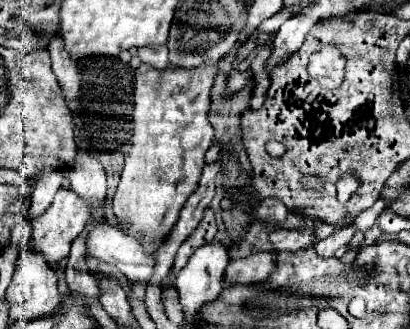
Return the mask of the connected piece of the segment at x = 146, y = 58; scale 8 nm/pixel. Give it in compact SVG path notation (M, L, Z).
M145 45L145 47L139 47L137 55L141 57L143 63L149 63L149 65L155 65L155 67L167 67L169 65L169 51L165 45L159 45L159 47L151 47L151 45Z

